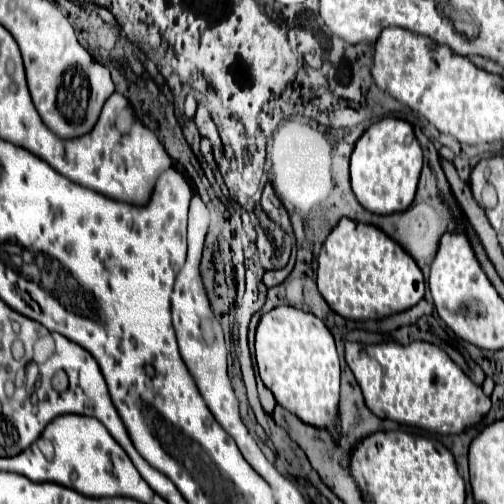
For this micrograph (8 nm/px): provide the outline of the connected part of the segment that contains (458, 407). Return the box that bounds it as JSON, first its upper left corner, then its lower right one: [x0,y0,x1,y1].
[346,342,490,434]

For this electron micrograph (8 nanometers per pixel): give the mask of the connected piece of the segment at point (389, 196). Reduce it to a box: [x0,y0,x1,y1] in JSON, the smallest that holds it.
[350,118,422,214]

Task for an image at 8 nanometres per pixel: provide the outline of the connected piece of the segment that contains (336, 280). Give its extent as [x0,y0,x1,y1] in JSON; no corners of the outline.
[318,218,424,320]

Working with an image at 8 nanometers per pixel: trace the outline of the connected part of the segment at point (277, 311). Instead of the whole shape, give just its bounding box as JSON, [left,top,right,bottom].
[256,306,341,436]

